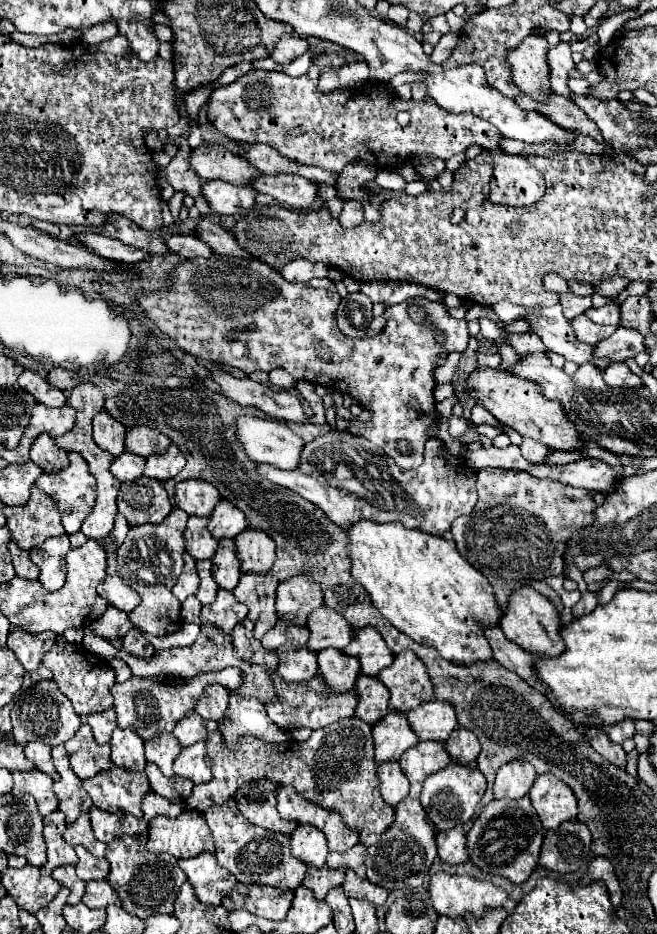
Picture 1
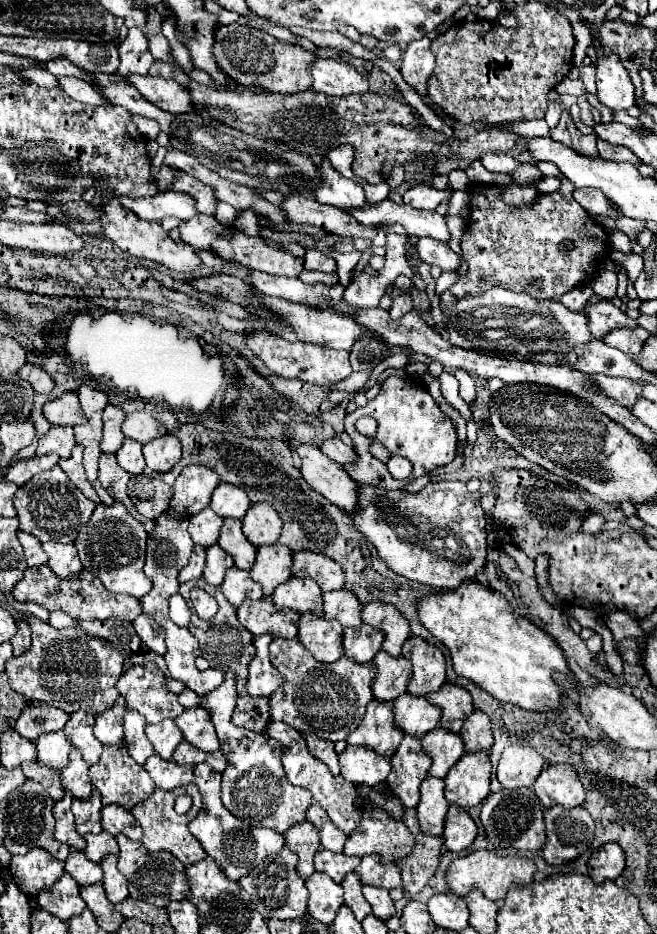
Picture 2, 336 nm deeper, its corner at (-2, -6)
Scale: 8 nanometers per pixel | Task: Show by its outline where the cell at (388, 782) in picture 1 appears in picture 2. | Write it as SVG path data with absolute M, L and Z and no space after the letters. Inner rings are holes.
M404 736L402 744L392 756L392 772L386 778L388 786L402 798L404 806L416 808L420 794L418 786L428 776L430 756L422 750L420 740L414 736Z

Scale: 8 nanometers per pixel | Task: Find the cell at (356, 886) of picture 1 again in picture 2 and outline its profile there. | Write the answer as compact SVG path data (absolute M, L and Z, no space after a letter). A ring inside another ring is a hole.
M364 856L360 866L354 870L362 884L372 884L380 888L396 888L400 886L400 870L394 864L382 864L378 856Z

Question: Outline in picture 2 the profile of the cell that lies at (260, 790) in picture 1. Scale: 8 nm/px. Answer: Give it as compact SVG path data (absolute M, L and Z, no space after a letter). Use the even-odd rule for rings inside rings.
M228 672L220 688L210 692L200 704L212 712L212 722L220 740L220 750L224 752L228 766L222 772L222 802L246 824L266 826L284 834L290 826L306 820L306 810L312 804L312 794L304 788L288 784L282 764L280 764L280 744L266 734L258 734L246 728L238 728L230 722L230 716L236 706L236 678Z

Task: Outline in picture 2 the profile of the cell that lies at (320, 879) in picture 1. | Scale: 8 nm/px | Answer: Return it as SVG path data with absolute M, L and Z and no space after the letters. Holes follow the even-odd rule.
M318 850L314 858L314 868L318 872L328 874L332 880L336 880L336 884L340 884L346 874L354 872L358 864L360 864L358 856L344 856L344 854L324 852L324 850Z

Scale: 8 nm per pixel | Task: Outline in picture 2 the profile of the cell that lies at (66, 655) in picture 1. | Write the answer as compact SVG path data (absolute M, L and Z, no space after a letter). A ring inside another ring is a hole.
M22 614L22 620L32 628L32 646L24 656L16 656L6 664L6 676L18 694L26 700L48 702L68 714L82 710L98 716L112 708L120 696L116 682L124 668L124 656L120 650L84 630L52 628L32 614Z

